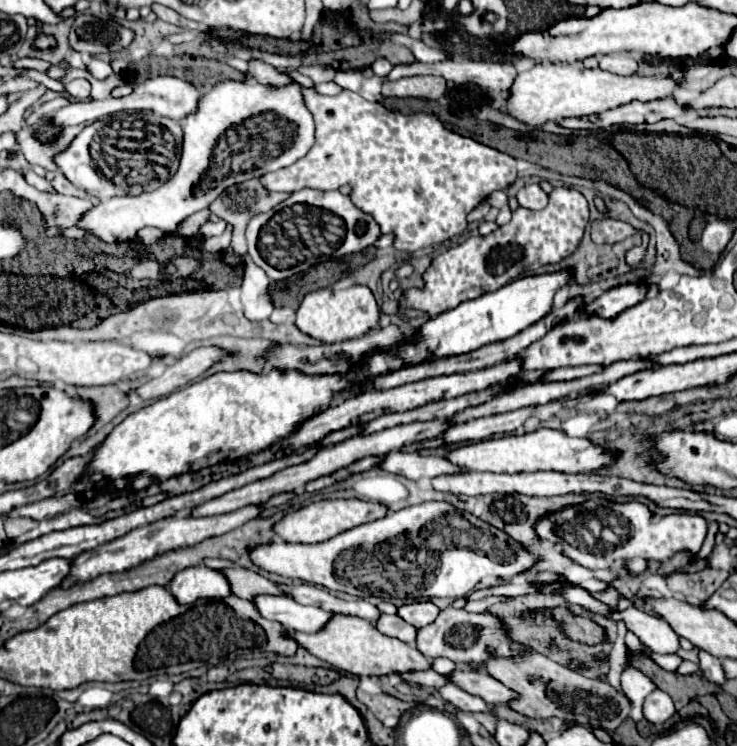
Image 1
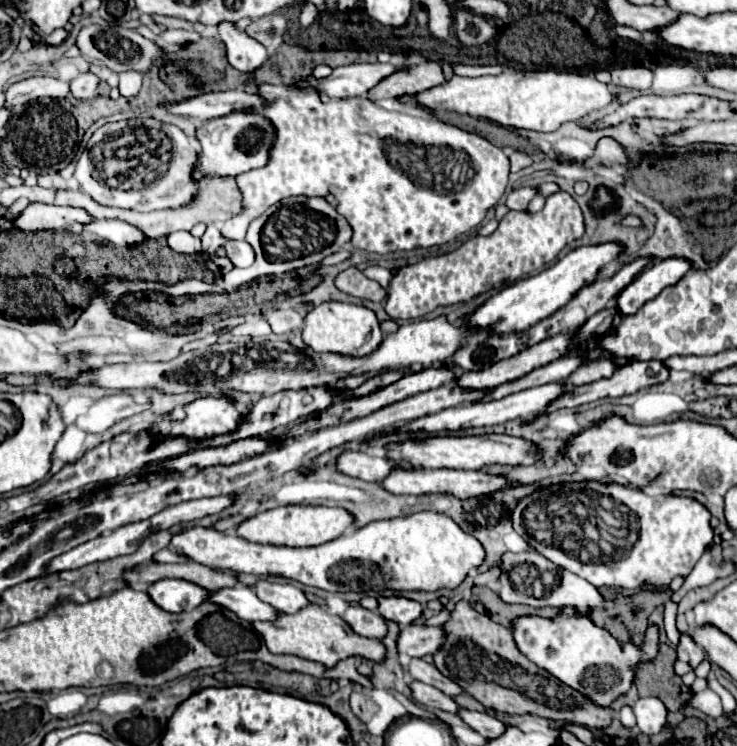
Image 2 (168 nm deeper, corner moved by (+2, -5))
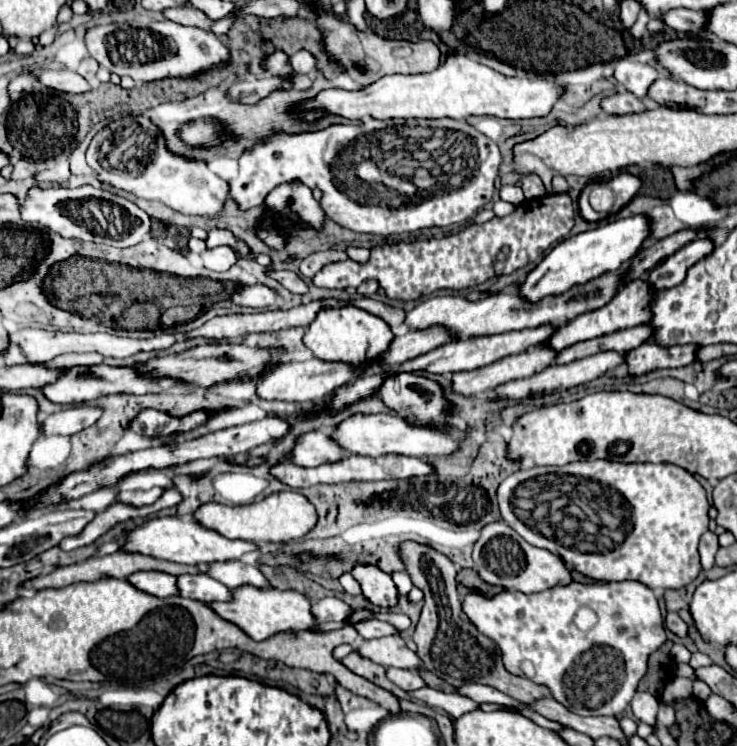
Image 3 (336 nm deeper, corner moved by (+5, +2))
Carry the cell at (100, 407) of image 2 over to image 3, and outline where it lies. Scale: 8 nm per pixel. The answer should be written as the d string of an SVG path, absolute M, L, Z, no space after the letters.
M68 407L40 423L42 435L74 435L90 427L100 417L98 407Z

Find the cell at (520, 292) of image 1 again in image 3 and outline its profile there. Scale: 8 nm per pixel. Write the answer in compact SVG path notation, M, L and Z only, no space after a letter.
M632 215L626 219L618 219L612 223L604 223L598 229L578 233L570 239L558 243L550 255L542 259L542 263L520 283L518 293L528 301L540 301L546 295L558 295L574 285L584 285L586 281L606 273L618 271L626 261L630 261L642 247L642 243L650 237L650 217L648 215Z

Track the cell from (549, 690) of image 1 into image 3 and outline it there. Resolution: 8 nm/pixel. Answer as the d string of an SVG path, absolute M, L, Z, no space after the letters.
M404 541L400 543L400 559L412 579L412 585L424 593L422 615L412 639L418 647L416 655L422 659L428 671L432 671L452 687L460 687L462 683L482 683L526 705L534 703L538 697L550 697L550 691L544 685L534 685L534 681L526 677L514 677L506 673L506 669L502 669L502 659L494 641L482 637L482 633L478 633L478 629L474 629L474 625L466 621L456 589L458 567L446 555L428 545Z

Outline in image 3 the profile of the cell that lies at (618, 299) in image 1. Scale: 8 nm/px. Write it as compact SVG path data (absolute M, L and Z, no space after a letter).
M708 237L694 239L690 245L684 245L678 253L668 257L662 265L654 267L650 271L650 283L656 289L670 289L674 285L680 285L688 273L688 269L698 263L702 257L706 257L714 249L714 241Z

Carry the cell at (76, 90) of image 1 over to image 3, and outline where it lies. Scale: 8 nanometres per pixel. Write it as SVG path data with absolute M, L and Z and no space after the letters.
M84 59L84 61L80 63L80 67L78 67L78 73L80 73L84 79L88 79L88 81L94 81L96 67L98 67L98 63L96 63L94 59Z

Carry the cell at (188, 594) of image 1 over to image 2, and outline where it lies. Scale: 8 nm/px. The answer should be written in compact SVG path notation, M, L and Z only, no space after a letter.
M163 578L155 582L147 594L151 600L167 612L185 612L193 610L205 600L209 600L211 592L199 584L181 580L181 578Z

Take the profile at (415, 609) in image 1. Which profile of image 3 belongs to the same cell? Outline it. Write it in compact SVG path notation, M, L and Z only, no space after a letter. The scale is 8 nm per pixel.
M356 563L352 569L354 579L362 587L362 595L372 601L378 607L392 607L396 605L396 585L392 577L384 571L380 571L376 565L370 563Z

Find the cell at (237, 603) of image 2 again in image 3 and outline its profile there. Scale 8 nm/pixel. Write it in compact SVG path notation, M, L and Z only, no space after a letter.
M206 573L196 575L180 575L176 577L176 587L182 597L196 599L202 603L210 601L230 601L230 589Z

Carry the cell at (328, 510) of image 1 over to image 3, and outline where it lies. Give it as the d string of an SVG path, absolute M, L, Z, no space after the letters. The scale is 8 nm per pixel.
M294 491L272 493L262 501L250 505L222 505L222 503L202 503L194 511L196 523L206 529L212 529L228 539L242 539L250 543L284 543L292 539L300 539L314 527L314 505Z

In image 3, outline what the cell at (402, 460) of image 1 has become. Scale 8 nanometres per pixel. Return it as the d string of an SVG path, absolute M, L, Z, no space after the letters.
M320 427L316 431L308 431L300 435L294 443L294 449L290 451L288 463L314 467L326 461L338 461L338 457L342 457L344 453L342 449L338 449L338 445L334 445L334 441L330 441L330 437L326 437L326 433L330 433L330 429Z

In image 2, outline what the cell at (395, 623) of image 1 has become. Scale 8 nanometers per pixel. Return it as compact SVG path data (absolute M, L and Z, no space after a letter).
M351 606L345 614L343 620L359 634L367 638L377 638L383 640L387 636L387 622L379 612L365 610L363 606Z

